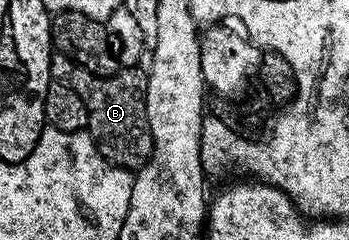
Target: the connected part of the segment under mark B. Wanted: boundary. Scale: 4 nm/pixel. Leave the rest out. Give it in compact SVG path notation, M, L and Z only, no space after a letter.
M54 53L48 59L48 75L53 82L68 85L68 89L76 89L76 93L80 93L80 101L84 101L88 109L89 134L93 135L103 148L111 147L116 154L122 155L116 159L117 166L137 169L145 165L154 148L146 108L148 81L145 70L122 67L113 75L99 77L78 63L73 63L68 56Z

